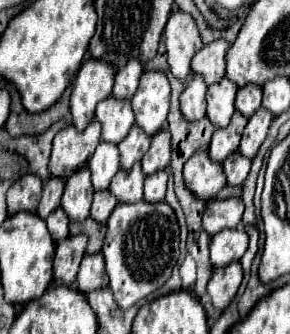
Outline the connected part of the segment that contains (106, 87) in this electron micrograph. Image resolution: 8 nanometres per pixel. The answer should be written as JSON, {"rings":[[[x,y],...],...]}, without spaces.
{"rings":[[[88,59],[82,63],[70,95],[72,121],[78,131],[86,129],[86,125],[94,119],[96,105],[110,97],[112,83],[114,69],[108,63],[98,63],[98,59]]]}

